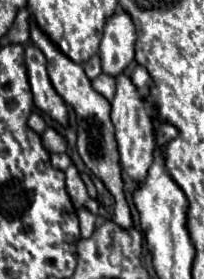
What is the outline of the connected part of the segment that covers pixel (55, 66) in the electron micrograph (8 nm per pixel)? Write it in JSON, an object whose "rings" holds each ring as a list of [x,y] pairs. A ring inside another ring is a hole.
{"rings":[[[31,23],[31,41],[47,57],[47,73],[49,73],[49,79],[51,79],[55,91],[75,111],[75,117],[77,117],[77,153],[79,153],[79,157],[83,159],[85,167],[95,177],[99,177],[101,183],[115,197],[115,221],[119,225],[123,225],[125,229],[131,227],[133,221],[131,221],[129,205],[127,205],[125,195],[123,195],[121,159],[119,159],[117,141],[115,141],[115,127],[113,127],[113,121],[111,121],[111,103],[103,95],[95,93],[95,89],[91,87],[91,81],[83,73],[83,67],[75,65],[69,57],[63,57],[63,53],[59,53],[59,49],[55,49],[55,45],[51,45],[51,41],[47,41],[47,37],[39,31],[39,27],[35,23]]]}

